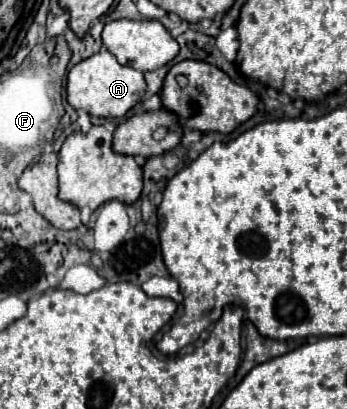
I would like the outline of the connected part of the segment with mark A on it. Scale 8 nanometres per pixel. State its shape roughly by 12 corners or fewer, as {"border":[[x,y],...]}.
{"border":[[105,47],[67,73],[67,103],[99,119],[125,117],[143,73]]}

